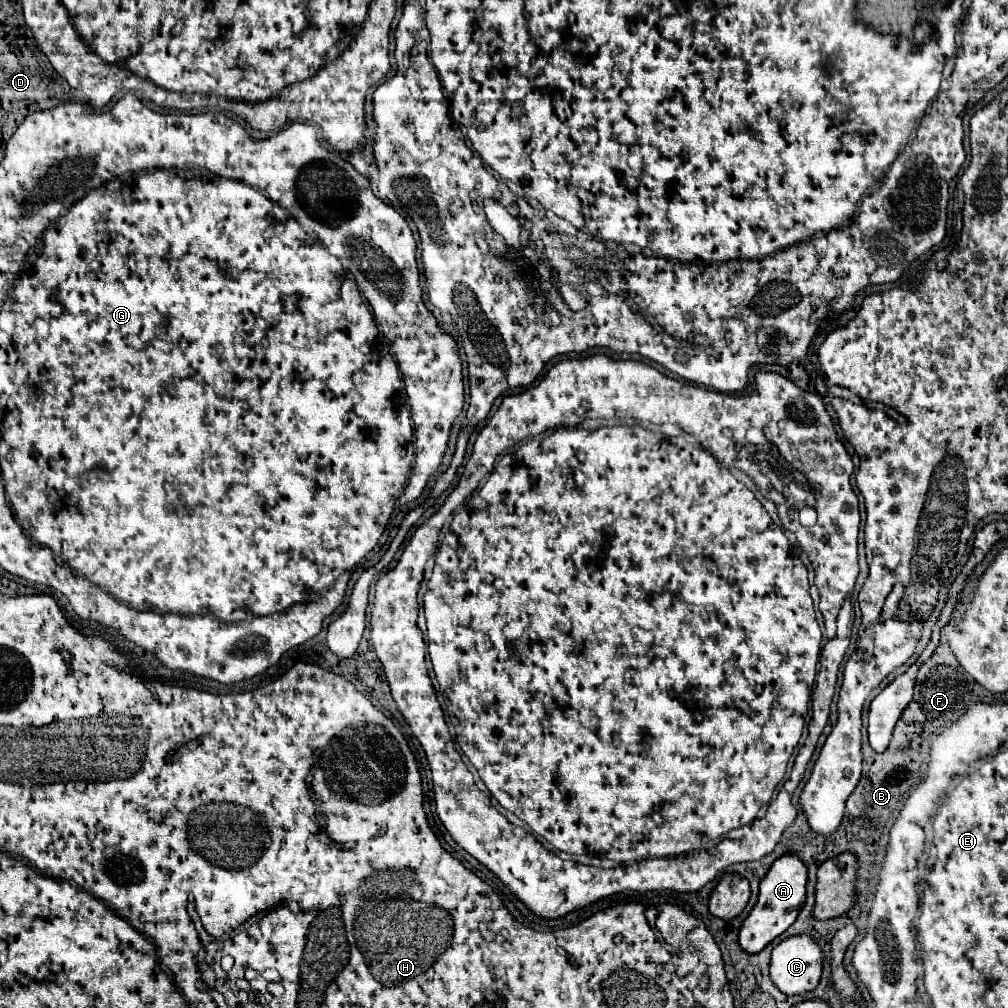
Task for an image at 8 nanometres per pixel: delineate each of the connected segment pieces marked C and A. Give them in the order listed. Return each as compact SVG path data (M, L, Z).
M792 935L772 951L770 977L786 995L812 991L822 975L824 953L812 935Z
M786 853L772 863L770 871L760 883L758 901L740 927L740 945L744 951L760 953L768 943L772 943L796 921L802 903L806 899L806 883L808 883L808 869L806 863L796 853Z

